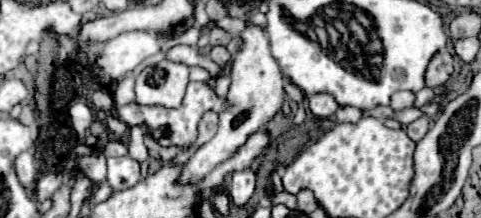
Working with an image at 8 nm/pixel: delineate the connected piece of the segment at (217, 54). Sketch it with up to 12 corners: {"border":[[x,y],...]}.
{"border":[[217,45],[211,49],[211,59],[225,67],[231,55],[225,47]]}

